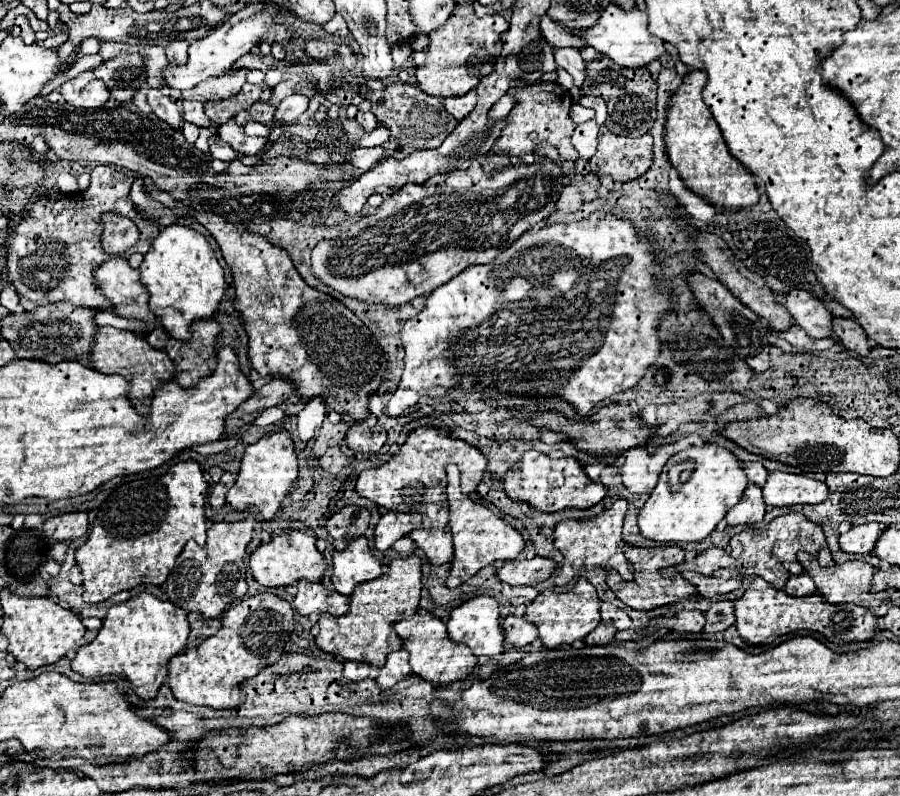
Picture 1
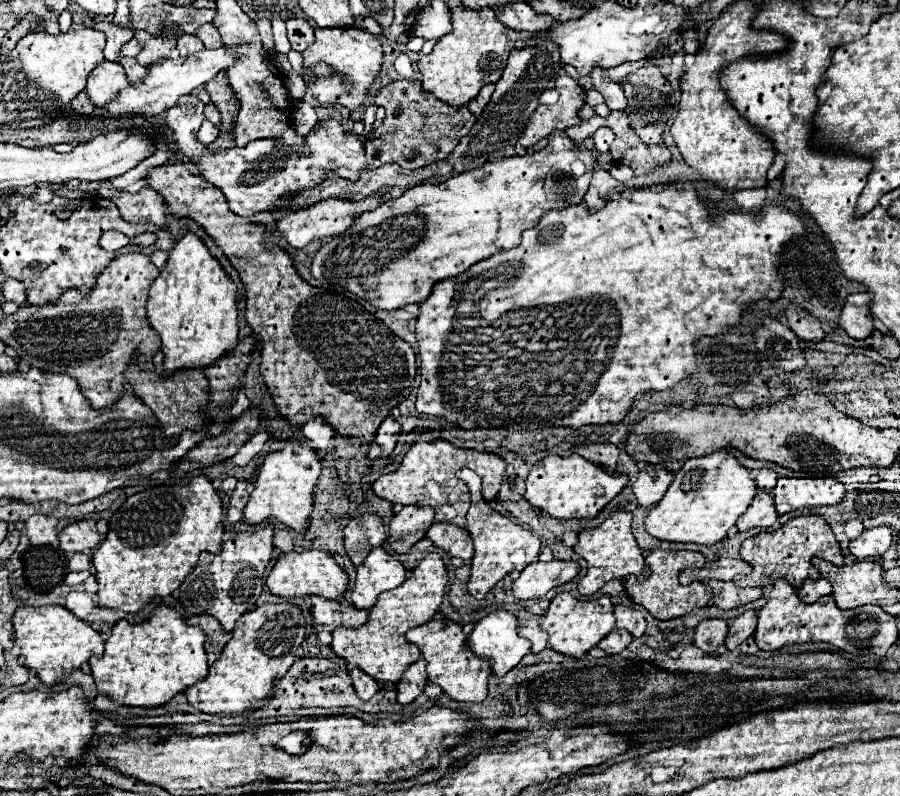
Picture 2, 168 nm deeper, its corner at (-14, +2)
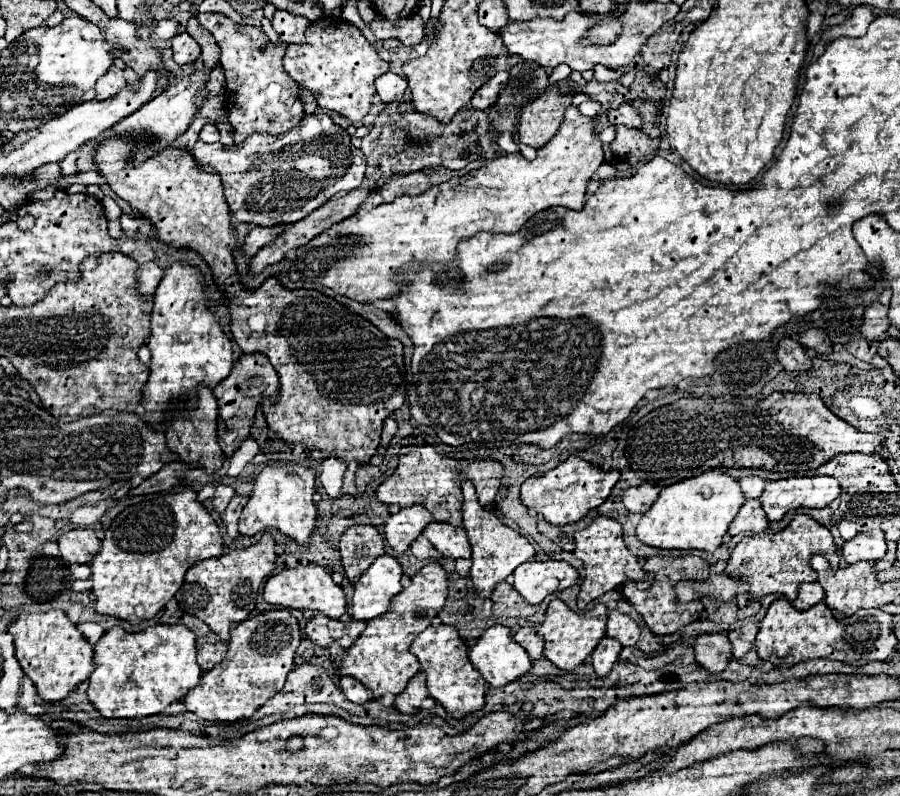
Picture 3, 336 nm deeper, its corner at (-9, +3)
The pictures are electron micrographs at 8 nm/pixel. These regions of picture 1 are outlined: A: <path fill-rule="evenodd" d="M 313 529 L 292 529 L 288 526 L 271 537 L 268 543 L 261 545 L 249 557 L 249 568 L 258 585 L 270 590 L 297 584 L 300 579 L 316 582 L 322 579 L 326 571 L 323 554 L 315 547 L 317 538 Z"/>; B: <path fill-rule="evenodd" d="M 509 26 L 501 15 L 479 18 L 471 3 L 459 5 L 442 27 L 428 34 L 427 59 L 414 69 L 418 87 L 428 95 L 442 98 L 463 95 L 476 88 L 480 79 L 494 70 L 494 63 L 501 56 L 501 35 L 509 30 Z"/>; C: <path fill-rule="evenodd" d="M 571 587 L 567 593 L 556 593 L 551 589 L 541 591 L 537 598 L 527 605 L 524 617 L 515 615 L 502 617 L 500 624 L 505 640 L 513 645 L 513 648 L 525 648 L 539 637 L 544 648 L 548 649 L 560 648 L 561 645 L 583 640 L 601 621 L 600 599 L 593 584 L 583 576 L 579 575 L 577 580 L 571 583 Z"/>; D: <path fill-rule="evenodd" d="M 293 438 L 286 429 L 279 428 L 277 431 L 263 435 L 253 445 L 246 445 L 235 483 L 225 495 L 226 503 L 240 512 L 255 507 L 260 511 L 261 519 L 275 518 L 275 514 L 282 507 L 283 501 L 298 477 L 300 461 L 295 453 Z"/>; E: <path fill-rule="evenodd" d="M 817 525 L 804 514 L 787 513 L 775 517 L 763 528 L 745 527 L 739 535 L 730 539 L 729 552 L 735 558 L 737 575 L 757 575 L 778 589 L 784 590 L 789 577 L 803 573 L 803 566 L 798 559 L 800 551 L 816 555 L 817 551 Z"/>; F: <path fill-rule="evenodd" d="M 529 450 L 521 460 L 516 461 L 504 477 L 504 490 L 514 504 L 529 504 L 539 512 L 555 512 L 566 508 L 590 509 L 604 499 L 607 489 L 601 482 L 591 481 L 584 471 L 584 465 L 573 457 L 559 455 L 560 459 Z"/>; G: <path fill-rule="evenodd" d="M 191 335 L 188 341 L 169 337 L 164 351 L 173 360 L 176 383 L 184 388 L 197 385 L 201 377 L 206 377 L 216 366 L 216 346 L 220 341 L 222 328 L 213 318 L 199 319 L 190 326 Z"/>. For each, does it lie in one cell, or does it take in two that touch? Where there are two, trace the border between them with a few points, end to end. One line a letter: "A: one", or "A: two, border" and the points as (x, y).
A: one
B: one
C: two, border (523, 617), (536, 628), (538, 636)
D: one
E: one
F: one
G: one

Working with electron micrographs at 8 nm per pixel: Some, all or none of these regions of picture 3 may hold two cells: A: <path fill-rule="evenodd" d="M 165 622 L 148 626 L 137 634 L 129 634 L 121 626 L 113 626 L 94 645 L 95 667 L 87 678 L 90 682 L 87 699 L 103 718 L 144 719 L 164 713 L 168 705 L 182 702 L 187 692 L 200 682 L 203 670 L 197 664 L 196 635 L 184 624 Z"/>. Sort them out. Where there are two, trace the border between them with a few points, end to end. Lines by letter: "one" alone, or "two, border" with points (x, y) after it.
A: one

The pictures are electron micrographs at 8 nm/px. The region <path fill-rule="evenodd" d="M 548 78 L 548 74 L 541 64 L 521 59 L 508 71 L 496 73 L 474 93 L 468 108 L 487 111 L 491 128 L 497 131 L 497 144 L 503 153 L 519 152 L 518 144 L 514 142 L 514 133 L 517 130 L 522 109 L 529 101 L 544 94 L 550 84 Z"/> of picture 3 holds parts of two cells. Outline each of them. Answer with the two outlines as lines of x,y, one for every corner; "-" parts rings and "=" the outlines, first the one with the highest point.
525,59
518,61
515,66
511,66
507,71
507,75
509,75
509,79
506,86
500,89
494,104
487,108
487,113
491,128
497,131
497,144
501,151
503,153
516,153
519,152
519,149
518,144
514,142
514,133
517,130
522,109
529,101
544,94
550,82
548,82
548,74
541,64
=
507,71
496,73
490,80
487,80
483,86
474,93
468,108
473,110
485,110
494,104
500,89
506,86
509,75

